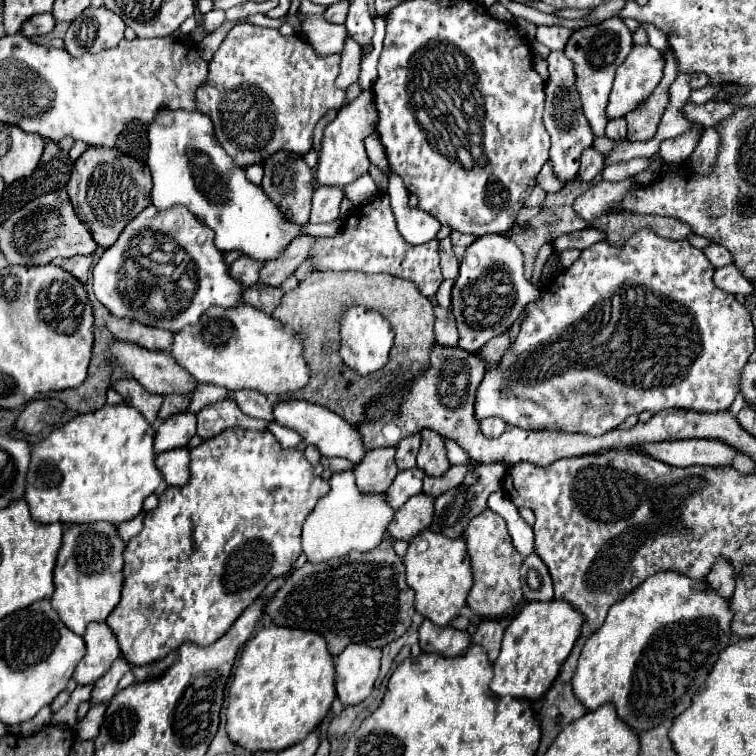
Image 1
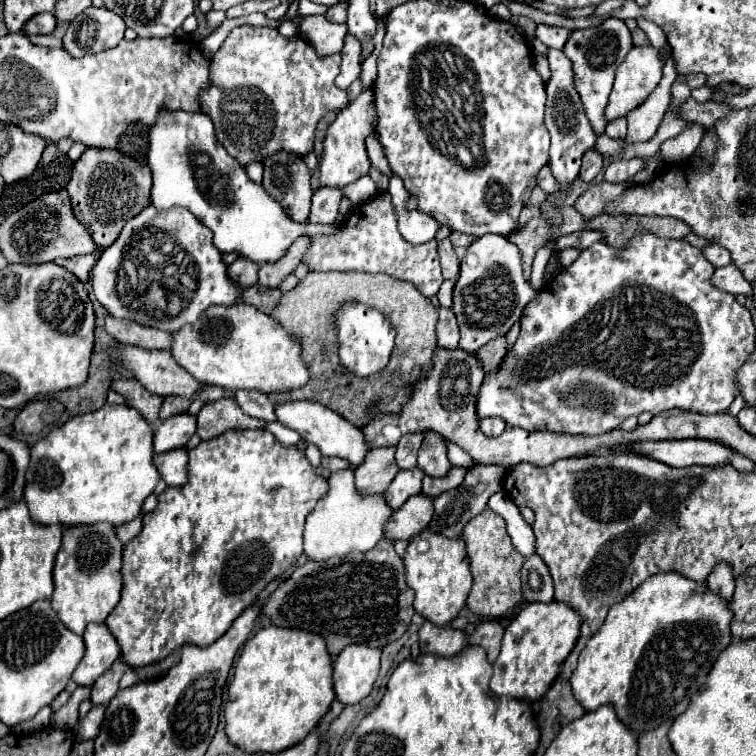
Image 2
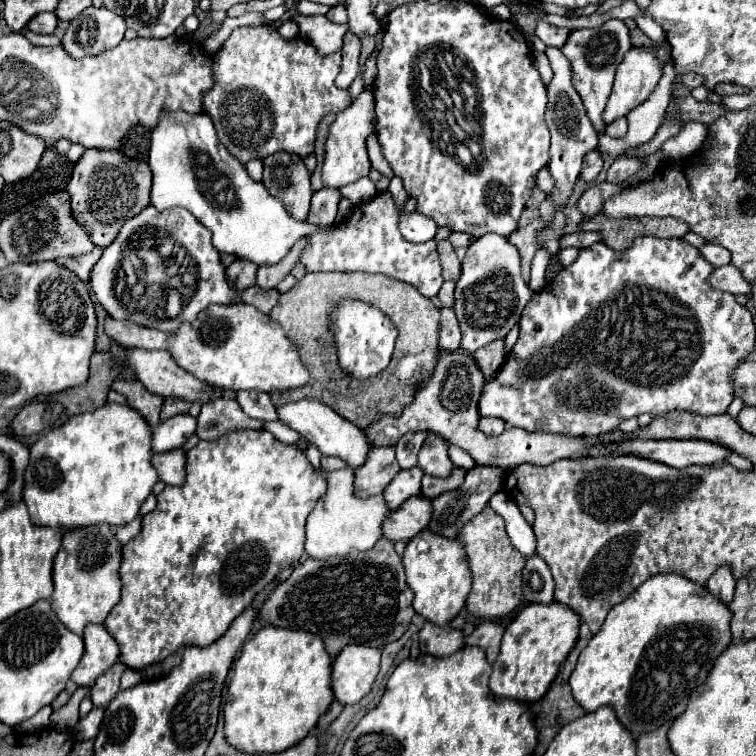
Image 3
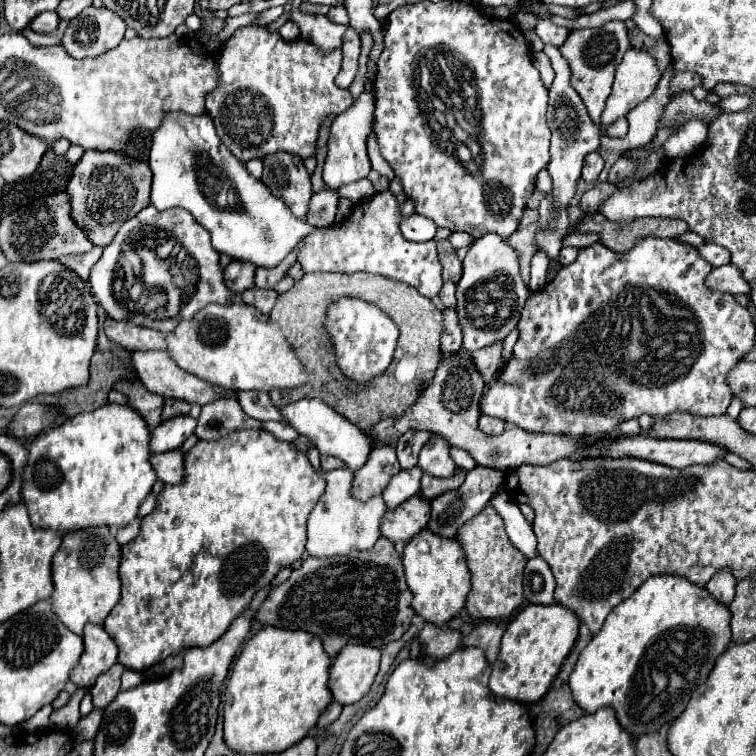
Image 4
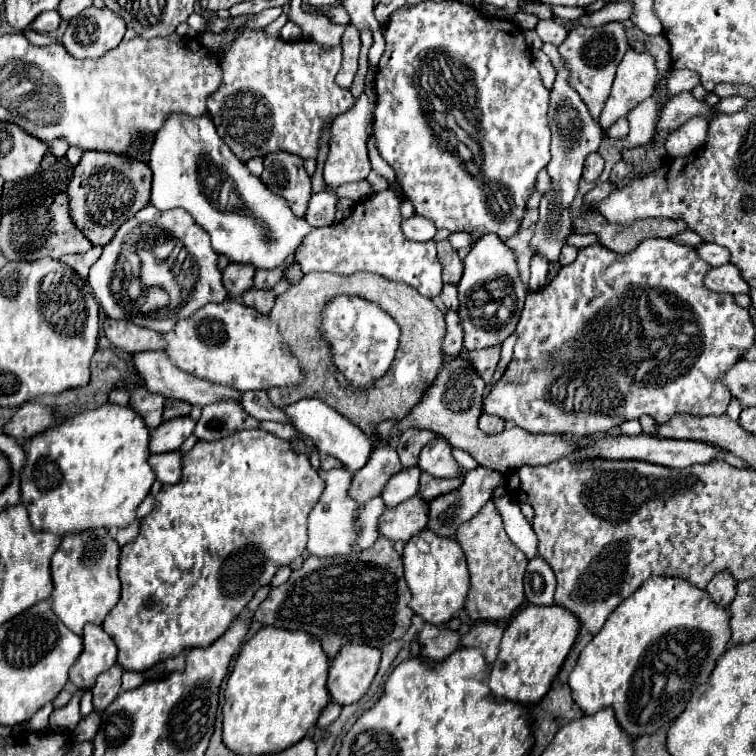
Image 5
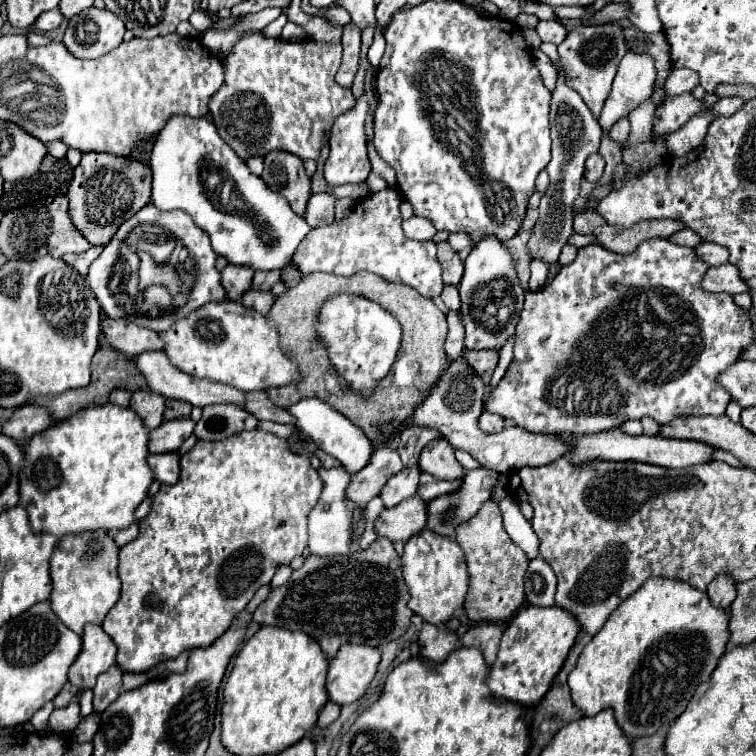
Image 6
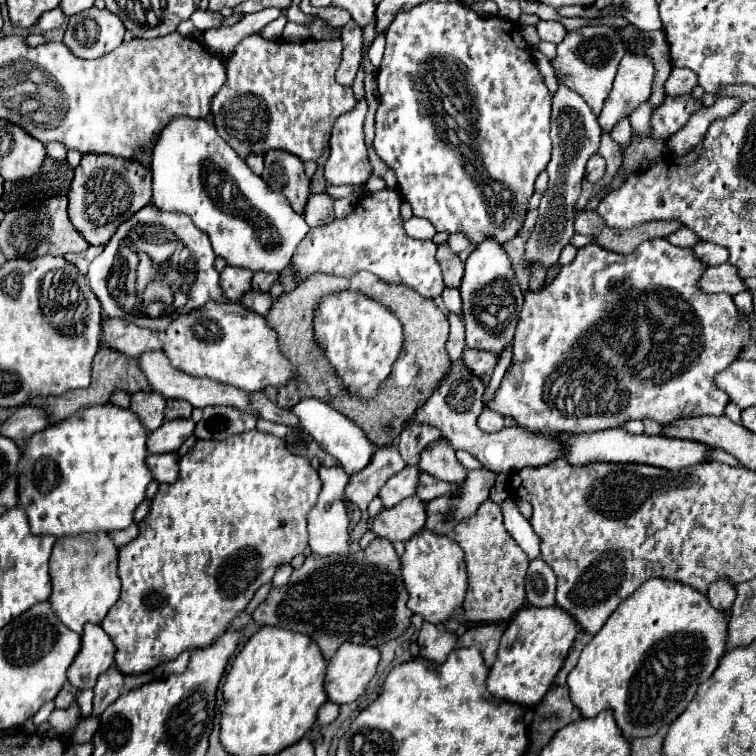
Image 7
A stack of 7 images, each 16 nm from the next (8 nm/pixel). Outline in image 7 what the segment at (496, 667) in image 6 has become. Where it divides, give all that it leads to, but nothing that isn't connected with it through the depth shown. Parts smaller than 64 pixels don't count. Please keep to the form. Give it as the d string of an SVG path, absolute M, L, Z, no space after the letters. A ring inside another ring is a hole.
M528 606L518 610L518 614L502 634L498 658L492 664L486 680L490 694L494 698L502 698L522 706L538 704L554 682L554 676L562 668L578 630L580 626L576 624L576 620L572 620L572 616L568 616L568 612L558 606Z

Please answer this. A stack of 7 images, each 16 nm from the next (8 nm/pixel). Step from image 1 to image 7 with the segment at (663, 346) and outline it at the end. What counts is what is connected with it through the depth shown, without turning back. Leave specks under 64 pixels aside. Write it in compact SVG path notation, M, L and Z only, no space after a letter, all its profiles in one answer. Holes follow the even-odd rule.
M652 238L640 244L632 254L616 254L610 250L600 248L598 244L588 244L578 250L578 256L572 264L562 266L560 274L544 288L536 292L526 292L524 308L520 312L520 320L516 326L514 336L514 360L510 368L506 370L506 376L502 378L498 390L494 392L494 398L486 404L488 410L502 414L504 418L514 420L518 426L530 430L530 432L542 432L542 434L584 434L584 432L598 432L604 428L616 428L622 426L628 420L640 420L640 418L652 418L658 424L670 424L674 418L682 416L722 416L726 404L730 402L716 384L712 384L716 372L722 372L732 364L732 360L738 358L742 348L750 342L752 330L746 316L740 314L730 294L708 294L700 290L700 276L704 274L708 266L702 260L696 260L692 248L682 248L670 244L666 238Z

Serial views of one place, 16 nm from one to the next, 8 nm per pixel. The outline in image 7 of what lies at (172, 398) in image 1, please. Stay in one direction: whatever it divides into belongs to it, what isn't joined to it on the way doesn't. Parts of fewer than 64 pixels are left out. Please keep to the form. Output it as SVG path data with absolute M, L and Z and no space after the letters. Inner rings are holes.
M166 400L166 412L164 420L176 420L176 418L190 418L192 404L186 400Z

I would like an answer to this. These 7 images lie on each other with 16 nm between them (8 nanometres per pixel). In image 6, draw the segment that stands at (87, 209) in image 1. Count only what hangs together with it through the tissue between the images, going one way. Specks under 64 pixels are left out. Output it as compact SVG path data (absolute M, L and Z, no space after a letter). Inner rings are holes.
M86 152L82 154L82 160L76 166L74 178L68 186L70 218L90 244L106 246L122 222L150 204L150 184L152 172L142 162L104 152Z

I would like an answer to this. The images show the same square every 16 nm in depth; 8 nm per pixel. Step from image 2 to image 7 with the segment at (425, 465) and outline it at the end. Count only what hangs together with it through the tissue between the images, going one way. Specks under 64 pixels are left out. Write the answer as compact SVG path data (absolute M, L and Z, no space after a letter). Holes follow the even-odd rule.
M444 438L428 444L428 448L422 450L418 466L422 472L428 472L438 480L456 482L460 488L466 478L466 468L456 460L454 448Z

